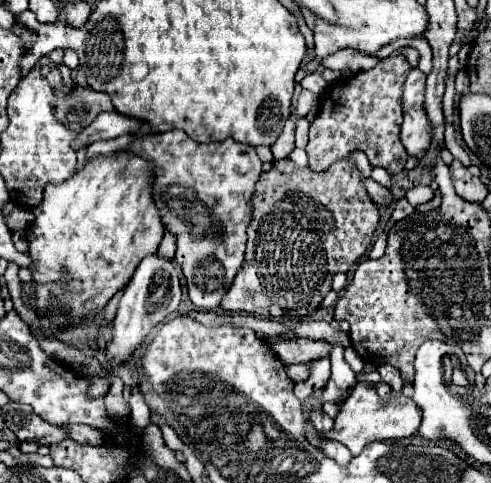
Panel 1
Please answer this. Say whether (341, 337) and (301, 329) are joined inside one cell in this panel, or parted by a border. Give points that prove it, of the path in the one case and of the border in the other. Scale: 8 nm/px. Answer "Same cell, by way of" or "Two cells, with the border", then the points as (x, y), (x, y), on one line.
Same cell, by way of (321, 330)

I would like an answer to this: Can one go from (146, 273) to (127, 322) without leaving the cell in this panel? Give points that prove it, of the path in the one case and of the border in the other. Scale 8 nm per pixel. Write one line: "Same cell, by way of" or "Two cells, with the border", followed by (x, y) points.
Same cell, by way of (124, 307)

